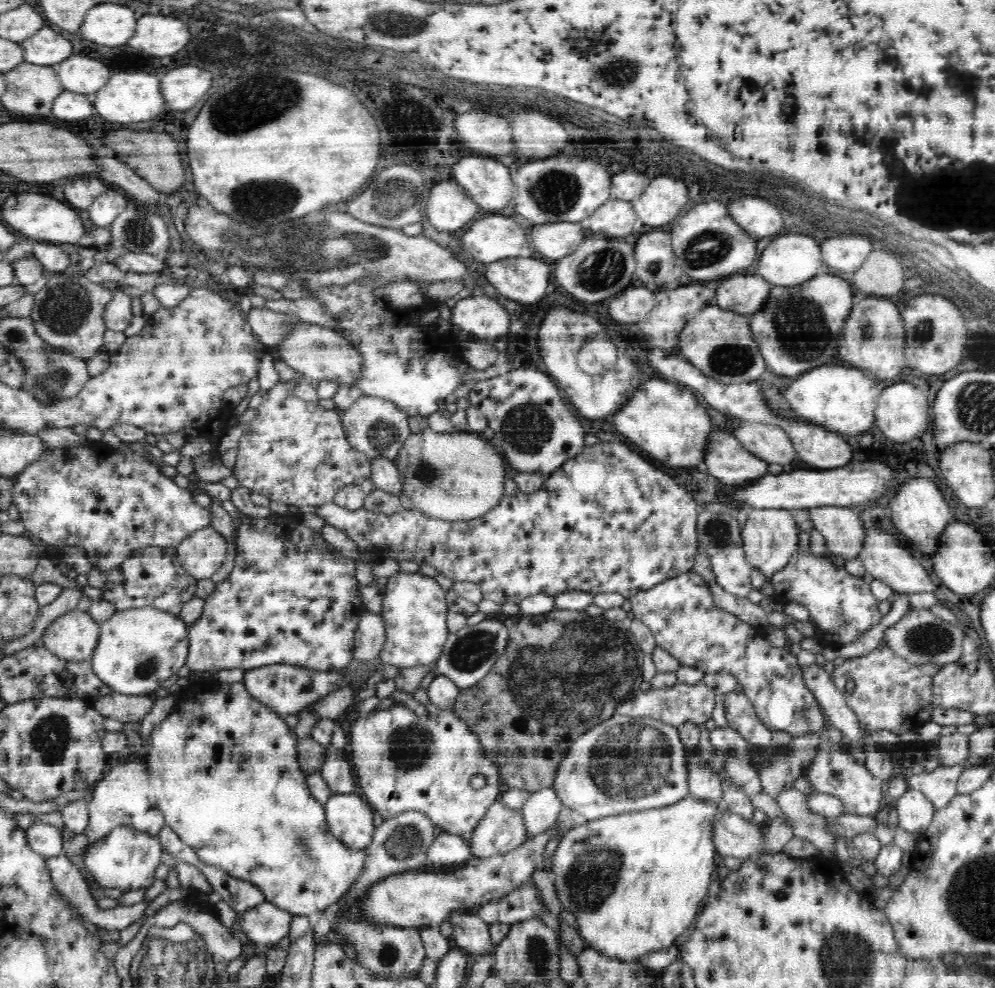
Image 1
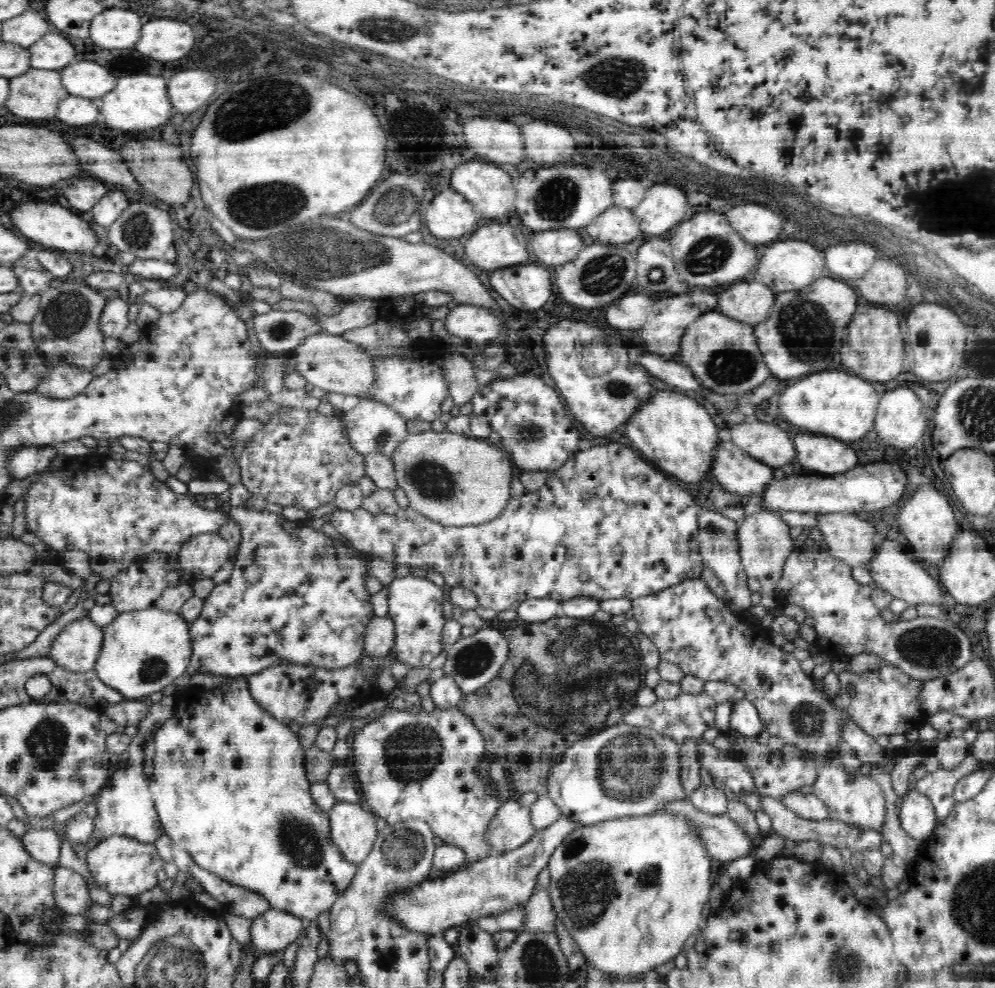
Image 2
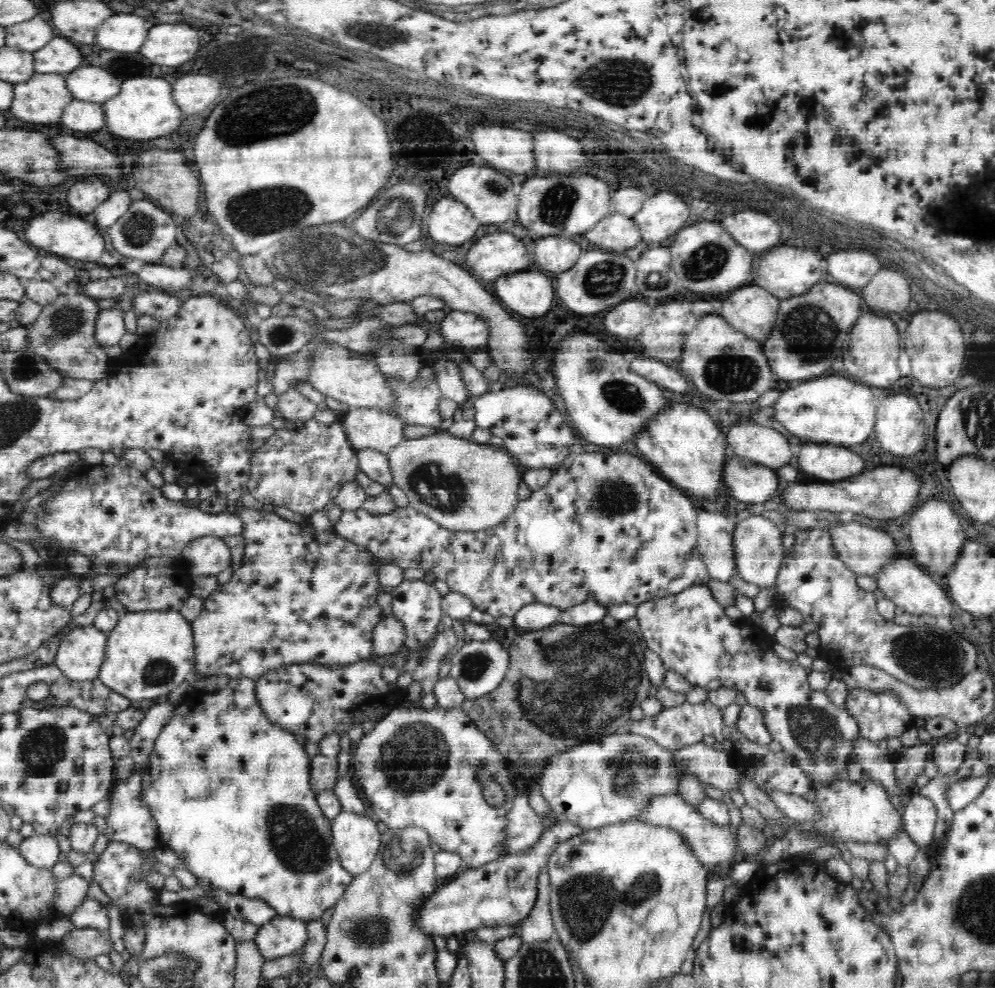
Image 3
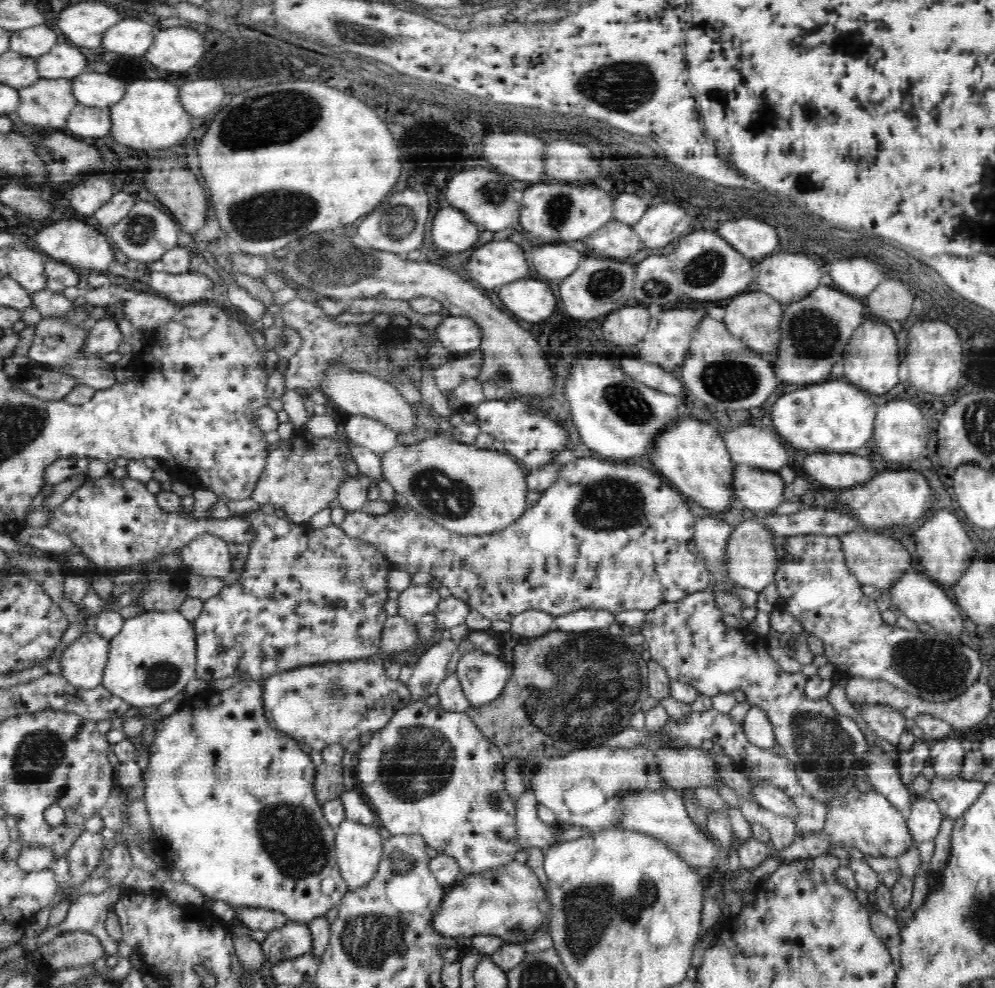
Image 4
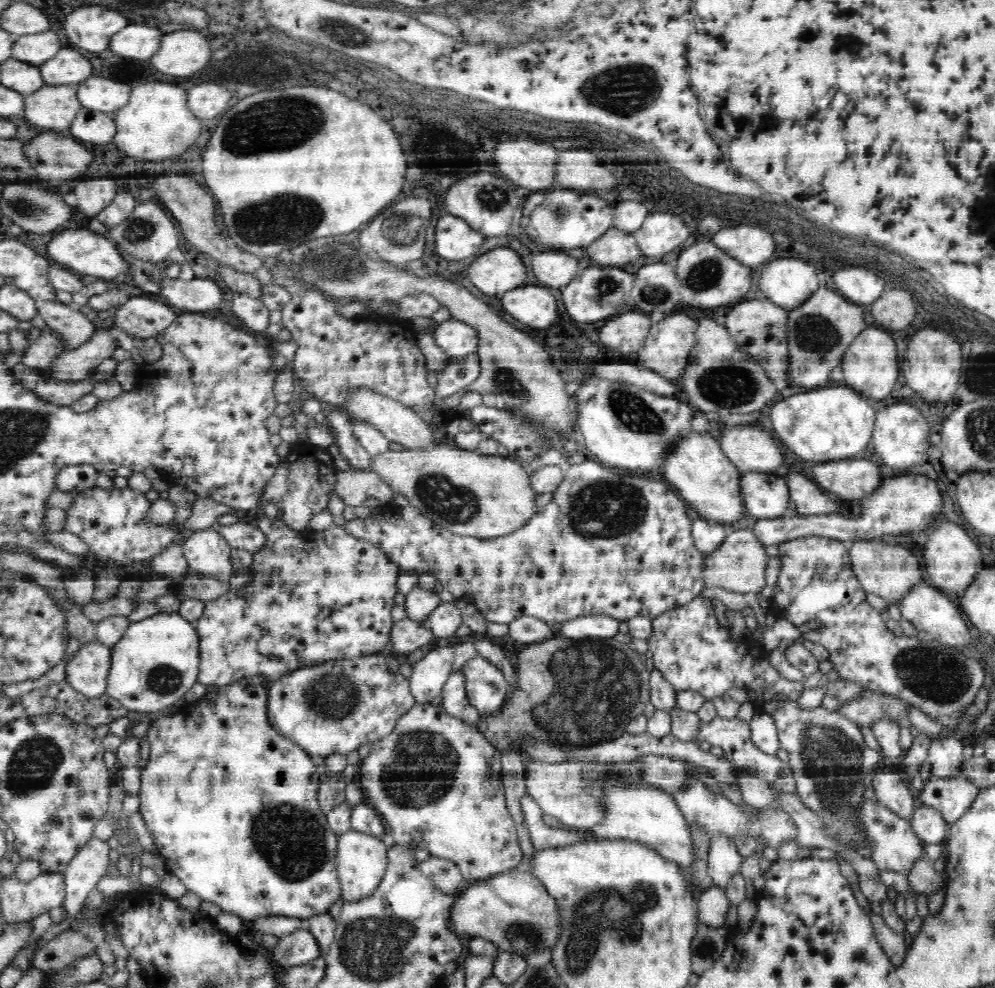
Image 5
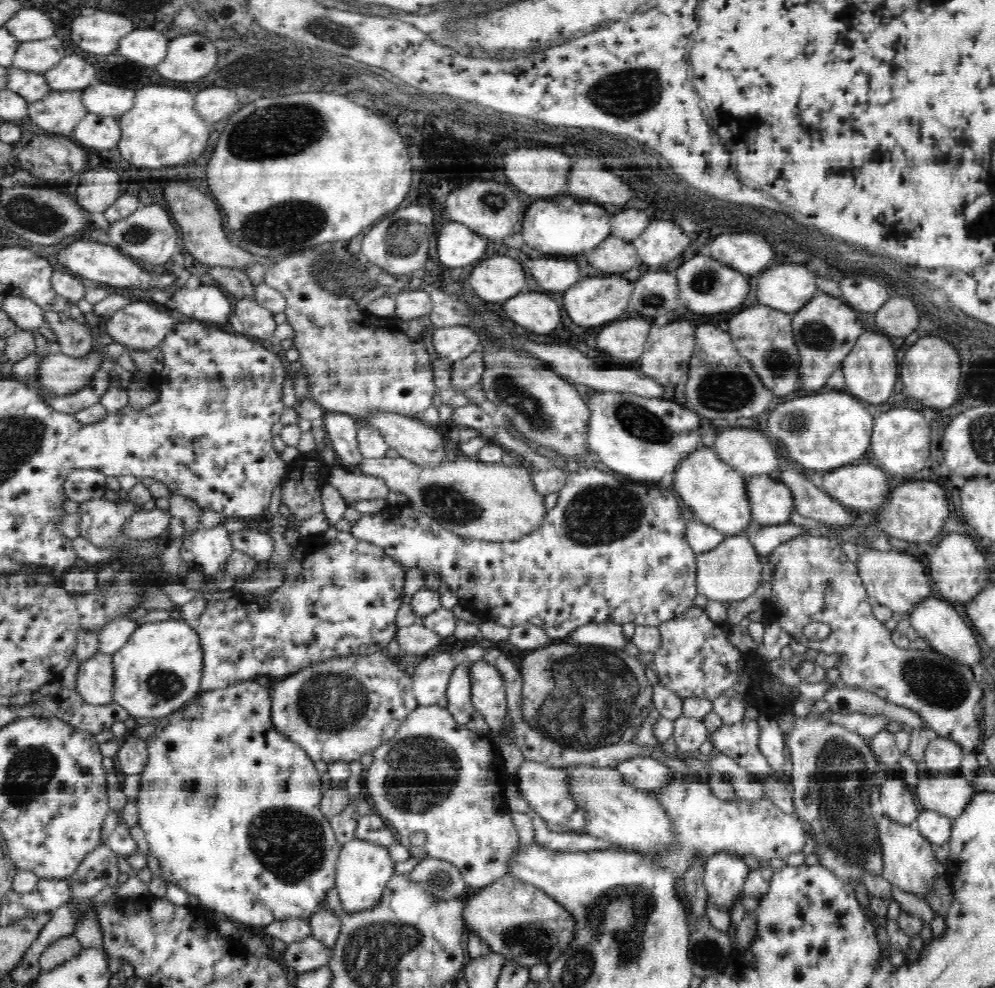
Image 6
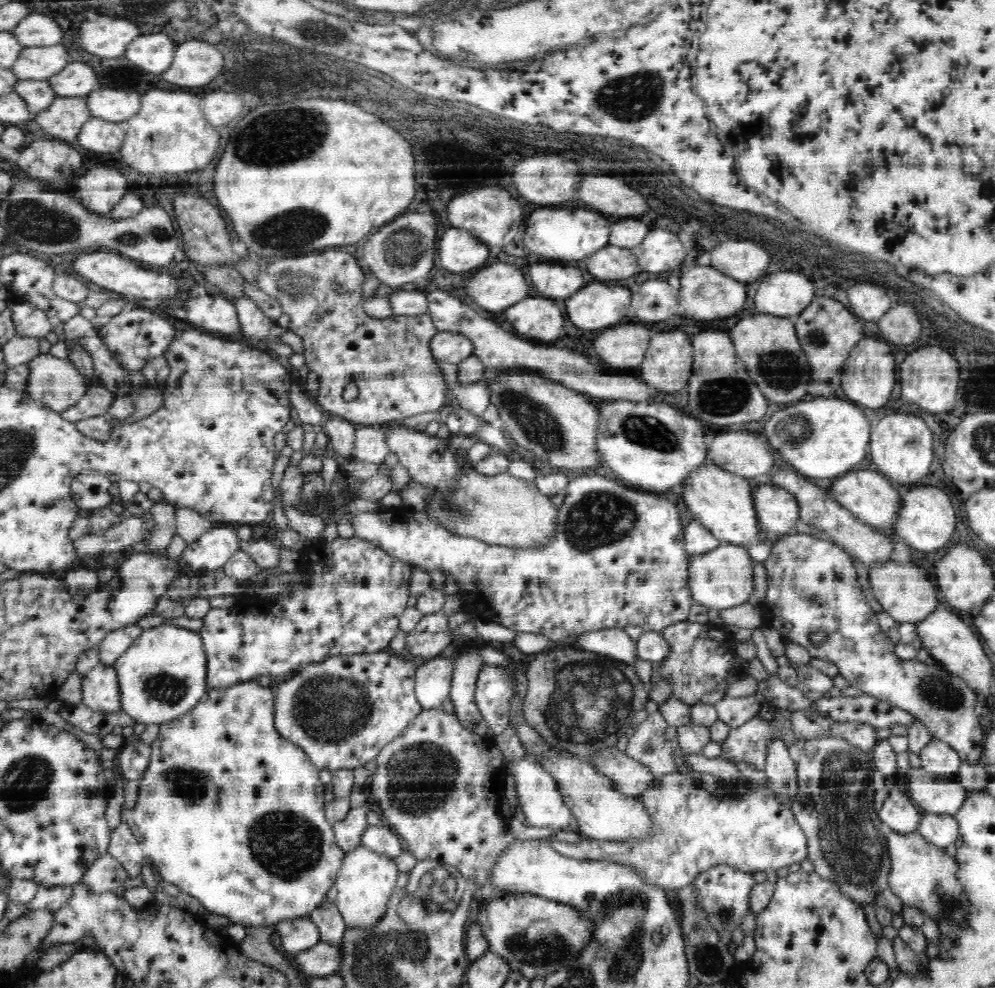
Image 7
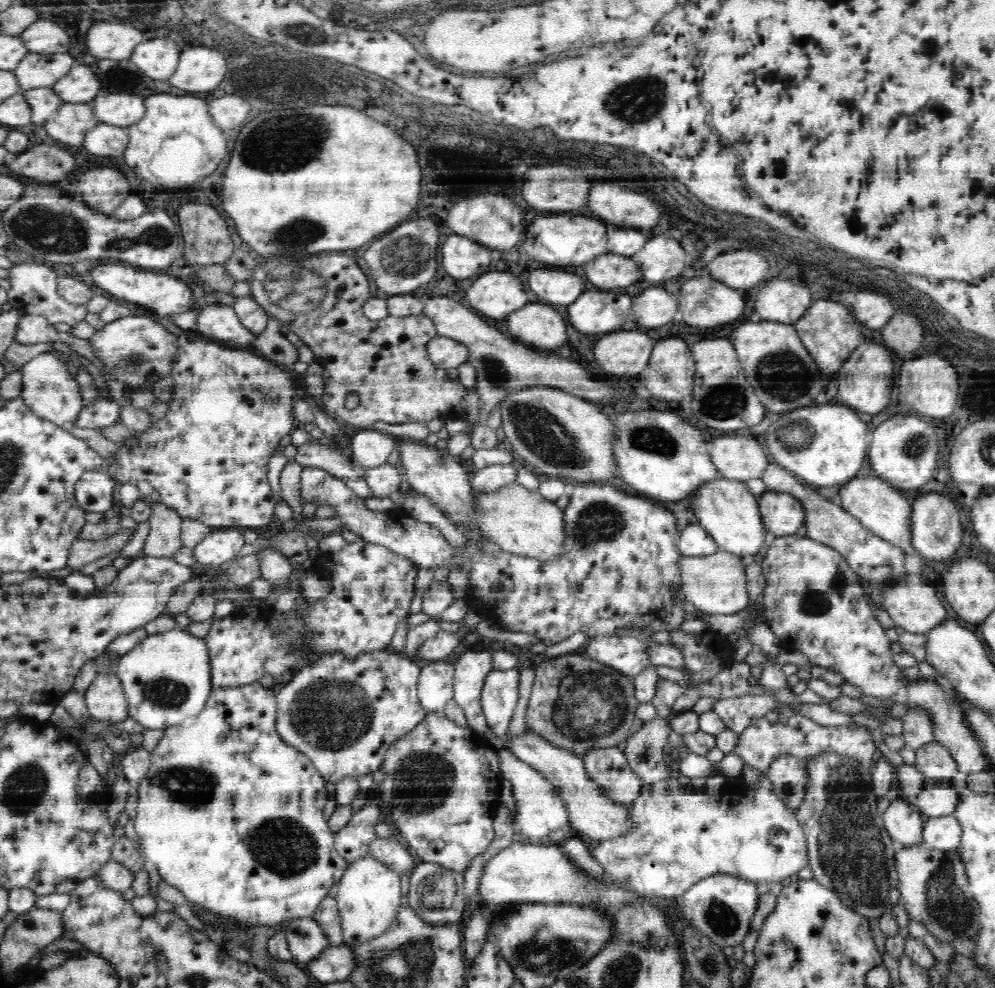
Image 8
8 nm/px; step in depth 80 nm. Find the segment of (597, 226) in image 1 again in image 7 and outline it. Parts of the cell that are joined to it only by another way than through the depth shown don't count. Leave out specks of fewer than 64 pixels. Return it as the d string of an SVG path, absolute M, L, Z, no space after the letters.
M608 245L588 258L588 272L603 284L616 284L616 280L622 284L624 278L640 272L640 264L631 250Z

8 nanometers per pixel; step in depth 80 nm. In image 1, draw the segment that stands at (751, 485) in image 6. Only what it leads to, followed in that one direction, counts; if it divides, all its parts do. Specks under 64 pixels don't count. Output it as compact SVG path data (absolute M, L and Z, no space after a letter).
M718 428L711 430L704 462L708 473L730 486L752 485L769 473L766 461L746 450L733 433Z

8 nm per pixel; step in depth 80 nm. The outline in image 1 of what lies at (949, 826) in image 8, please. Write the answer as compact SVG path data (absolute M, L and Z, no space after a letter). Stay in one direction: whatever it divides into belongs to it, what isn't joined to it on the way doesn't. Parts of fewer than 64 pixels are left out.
M912 787L898 797L895 806L900 828L917 836L930 826L935 809L926 795Z

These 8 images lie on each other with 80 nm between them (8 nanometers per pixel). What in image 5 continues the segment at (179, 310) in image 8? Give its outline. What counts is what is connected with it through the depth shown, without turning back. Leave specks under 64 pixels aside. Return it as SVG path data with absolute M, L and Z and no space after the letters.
M72 228L72 230L64 230L60 234L56 234L56 238L52 238L46 246L48 257L60 264L64 264L66 269L71 271L82 272L82 276L90 274L90 276L98 276L98 279L112 280L118 274L128 272L130 265L118 252L116 246L110 239L95 234L88 228Z

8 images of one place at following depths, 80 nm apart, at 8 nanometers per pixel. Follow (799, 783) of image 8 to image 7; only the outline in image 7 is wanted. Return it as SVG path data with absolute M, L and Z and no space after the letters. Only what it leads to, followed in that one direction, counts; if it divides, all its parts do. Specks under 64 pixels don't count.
M772 738L767 747L765 772L768 786L774 792L788 797L792 802L797 793L796 763L790 758L789 750L783 740Z

